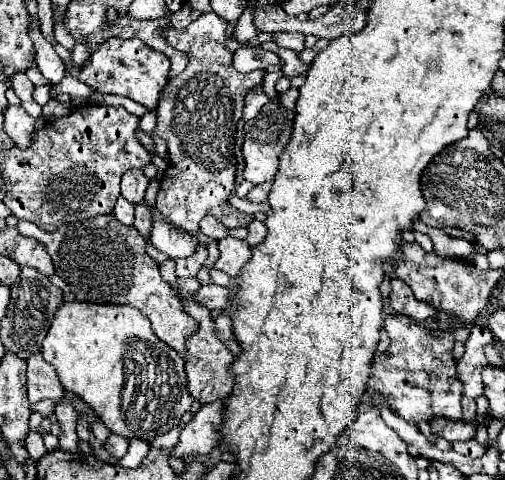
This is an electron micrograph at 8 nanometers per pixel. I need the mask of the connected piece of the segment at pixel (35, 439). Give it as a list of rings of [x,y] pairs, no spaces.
[[[30,431],[30,433],[28,433],[28,437],[26,437],[26,449],[28,449],[28,453],[30,453],[30,457],[32,457],[34,461],[38,461],[44,453],[48,453],[46,447],[44,447],[42,435],[36,433],[36,431]]]

